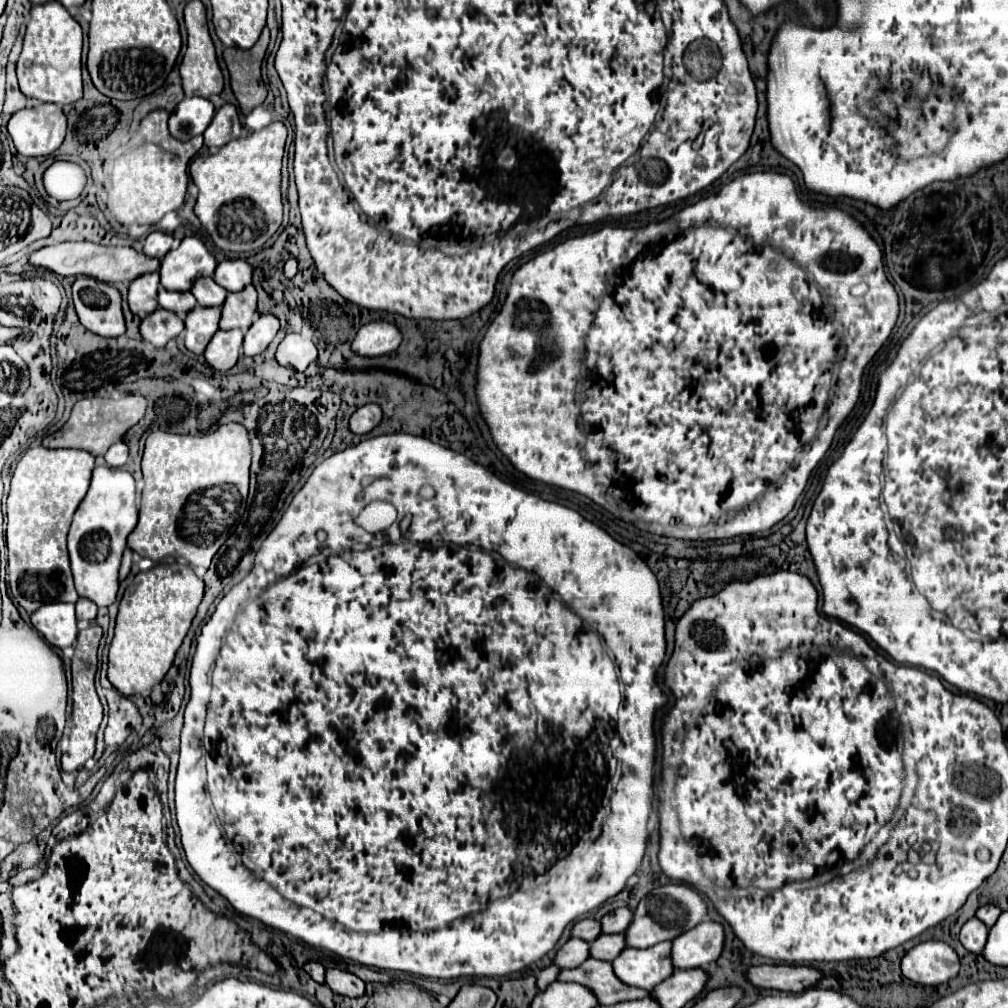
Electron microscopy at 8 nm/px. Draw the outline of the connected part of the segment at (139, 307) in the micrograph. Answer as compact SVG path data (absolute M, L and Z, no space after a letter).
M145 273L129 285L129 309L135 315L149 315L157 309L159 273Z

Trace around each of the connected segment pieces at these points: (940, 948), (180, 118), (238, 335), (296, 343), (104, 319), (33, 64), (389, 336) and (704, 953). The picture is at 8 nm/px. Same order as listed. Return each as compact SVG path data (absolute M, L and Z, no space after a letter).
M925 941L901 961L903 975L919 985L941 985L959 973L959 955L943 941Z
M203 97L183 99L169 115L171 137L179 141L189 141L201 135L209 127L213 113L215 113L215 107L209 99L203 99Z
M239 329L217 331L205 349L207 363L217 371L229 371L237 363L241 343L243 343L243 333Z
M289 333L277 347L275 357L283 367L305 371L311 363L317 361L317 347L313 341L303 339L299 333Z
M77 277L73 283L73 303L79 315L79 321L91 333L101 337L119 337L125 333L125 321L121 313L121 295L113 285L95 281L93 277Z
M59 1L33 5L23 51L17 61L17 79L23 95L55 105L71 105L79 101L83 97L81 47L81 25L67 13L67 9Z
M373 321L357 331L357 337L353 341L353 351L359 355L375 357L395 351L399 343L401 343L401 333L393 323Z
M703 921L697 927L673 939L671 959L677 969L681 967L707 967L717 961L725 945L725 931L721 923Z

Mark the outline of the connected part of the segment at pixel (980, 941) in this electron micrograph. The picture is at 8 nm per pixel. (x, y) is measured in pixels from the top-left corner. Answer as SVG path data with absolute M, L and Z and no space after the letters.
M973 917L973 919L969 919L969 921L963 925L959 939L961 939L961 943L963 943L963 947L965 947L967 951L971 951L971 953L981 953L983 947L985 947L985 943L987 943L987 933L989 933L987 925L985 925L983 921L979 921L977 917Z

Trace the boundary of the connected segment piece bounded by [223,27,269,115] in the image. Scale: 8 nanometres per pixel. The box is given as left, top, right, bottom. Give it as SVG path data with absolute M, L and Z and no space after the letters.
M265 27L259 41L251 49L225 49L223 59L231 75L231 89L239 101L241 113L251 113L267 97L267 89L261 83L261 61L269 45L269 29Z

